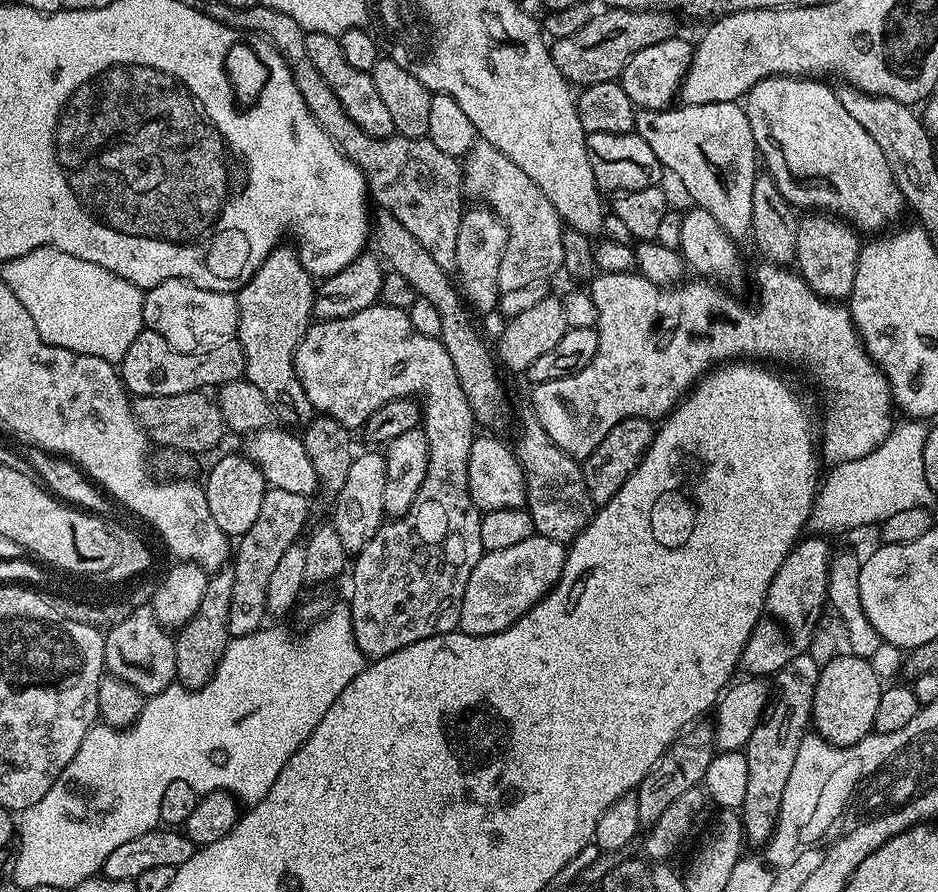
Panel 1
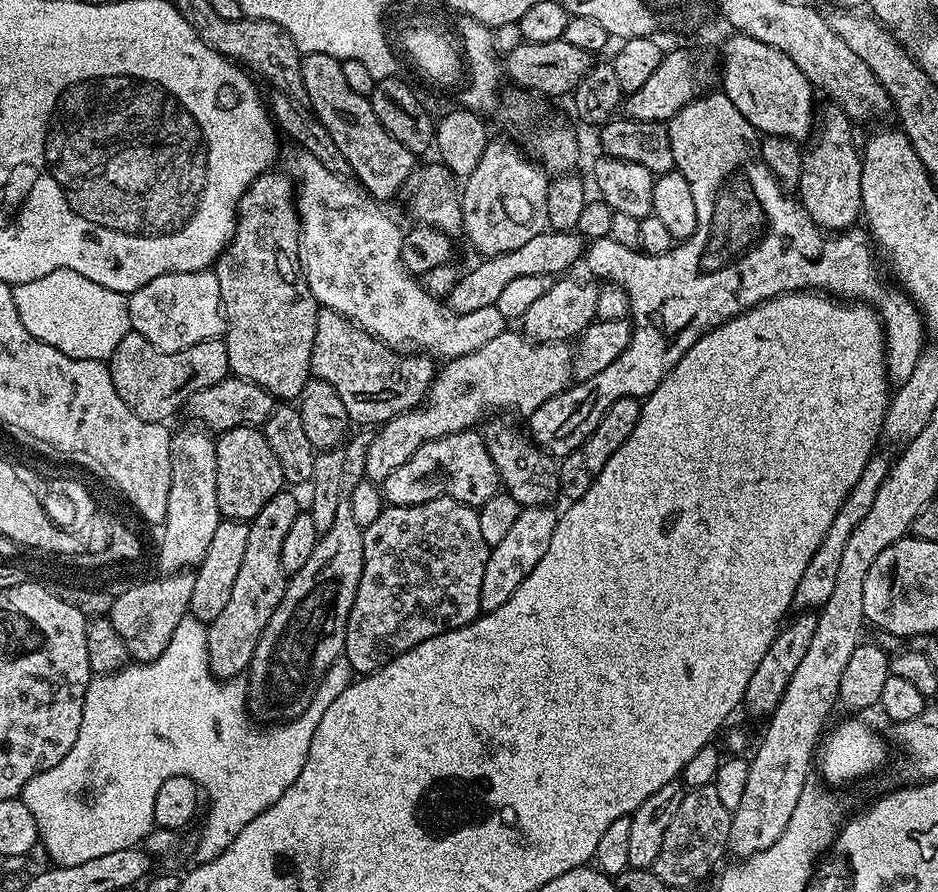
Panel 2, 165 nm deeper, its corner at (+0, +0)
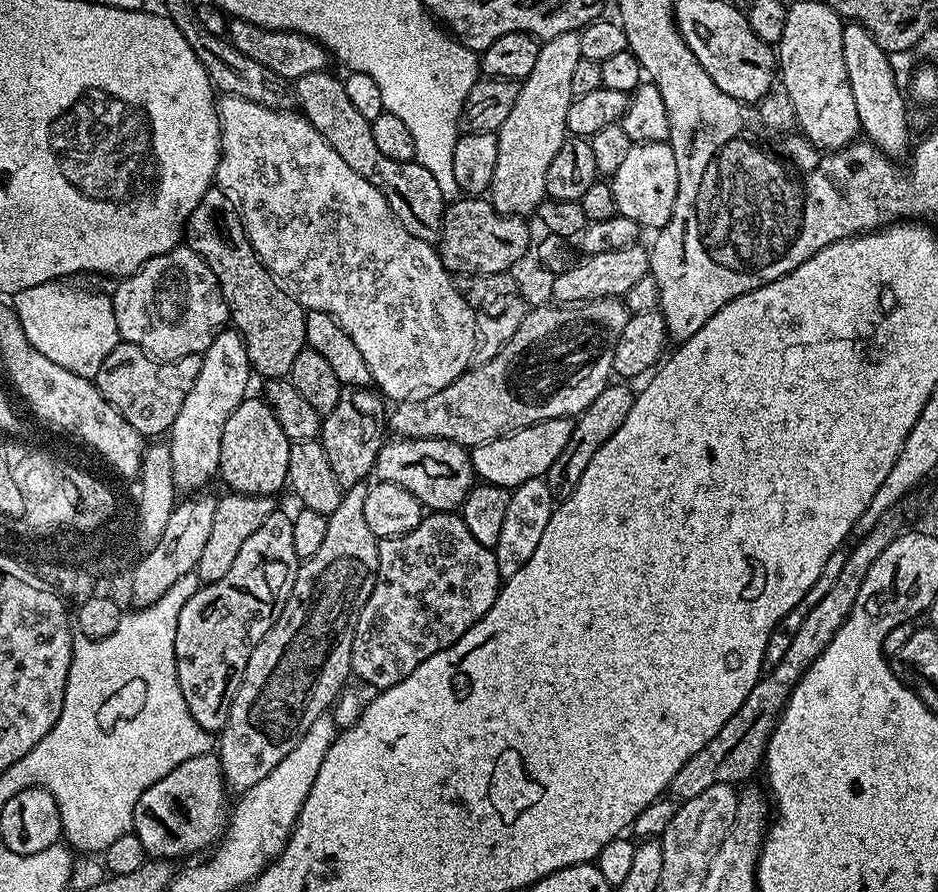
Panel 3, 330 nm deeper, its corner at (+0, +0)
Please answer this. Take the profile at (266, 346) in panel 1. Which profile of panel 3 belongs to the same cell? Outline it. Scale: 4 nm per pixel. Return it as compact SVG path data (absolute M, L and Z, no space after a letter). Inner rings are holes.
M208 188L206 194L202 194L202 202L194 206L194 214L190 214L186 225L186 244L200 255L206 266L210 266L210 270L214 270L214 278L218 278L222 298L228 307L231 327L240 333L253 373L257 377L264 376L263 378L287 377L294 365L294 358L306 347L306 310L297 300L287 296L262 266L250 246L248 235L244 233L244 223L240 221L236 207L230 202L230 198L226 198L221 188Z

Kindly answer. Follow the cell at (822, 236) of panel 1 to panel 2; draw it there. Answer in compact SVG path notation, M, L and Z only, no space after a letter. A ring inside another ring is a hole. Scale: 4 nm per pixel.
M828 106L824 121L819 121L813 142L804 152L802 178L798 189L800 204L816 225L832 234L839 234L861 219L862 156L852 141L853 121L840 108Z

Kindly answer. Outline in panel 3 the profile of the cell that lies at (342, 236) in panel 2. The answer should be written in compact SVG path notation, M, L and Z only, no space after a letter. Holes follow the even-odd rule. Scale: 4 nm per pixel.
M224 94L219 97L216 113L220 119L220 157L214 184L224 191L226 198L230 198L230 202L236 207L254 254L287 296L297 300L305 310L328 312L339 322L350 342L358 346L358 354L362 354L362 362L366 362L372 375L372 384L385 401L411 400L421 394L437 392L450 386L450 382L467 372L476 354L476 309L469 306L462 294L458 294L453 277L440 260L439 251L429 241L414 238L414 234L410 234L410 230L406 230L406 226L398 222L383 194L370 186L370 182L366 182L362 174L350 170L338 150L334 150L334 146L330 146L326 138L322 138L322 134L318 134L318 130L314 130L312 123L299 111L267 108L258 102Z

